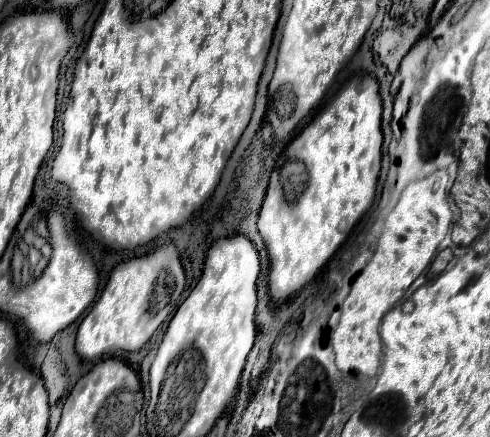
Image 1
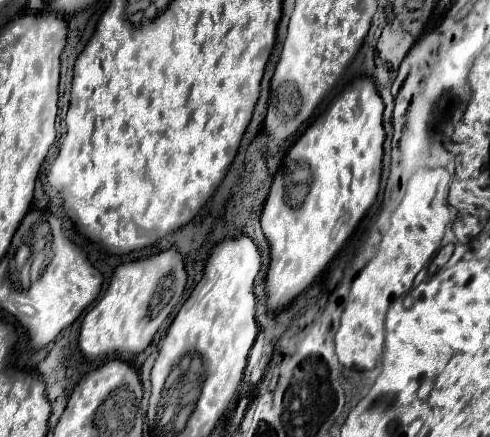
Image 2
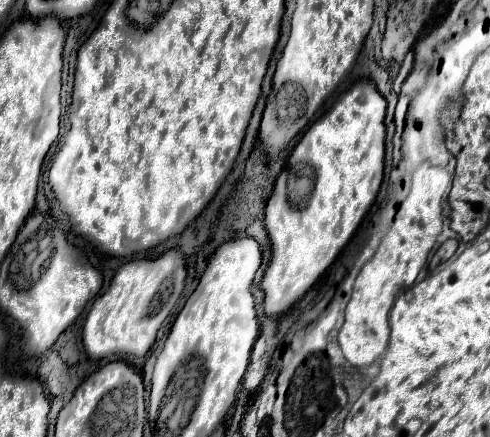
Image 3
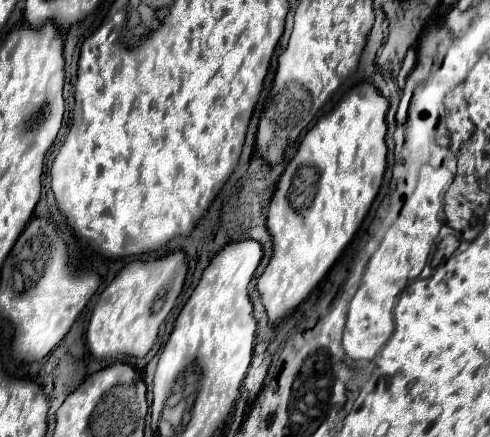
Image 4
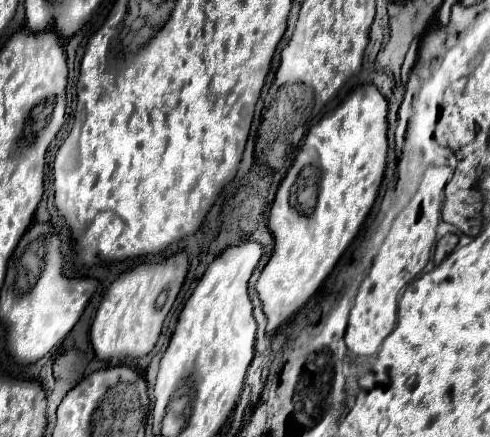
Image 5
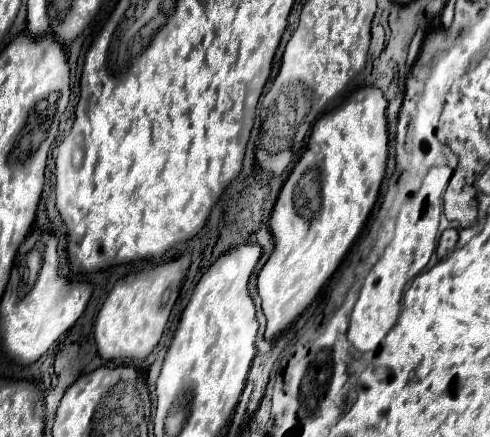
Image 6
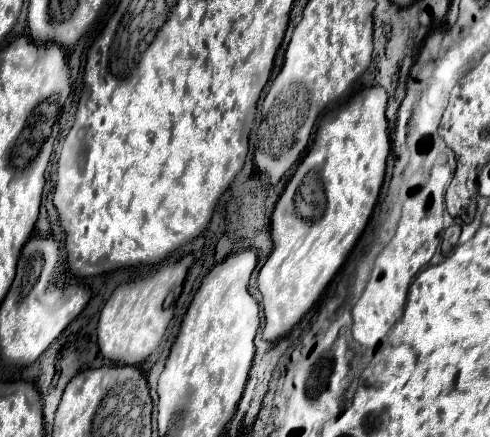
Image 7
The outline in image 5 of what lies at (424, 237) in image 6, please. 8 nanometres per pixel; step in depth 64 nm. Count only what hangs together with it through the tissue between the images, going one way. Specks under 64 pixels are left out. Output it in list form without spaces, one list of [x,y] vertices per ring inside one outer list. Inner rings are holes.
[[[430,166],[422,178],[422,184],[410,204],[396,216],[392,230],[382,244],[374,266],[368,274],[372,288],[360,288],[356,302],[350,310],[350,320],[346,328],[346,346],[356,356],[370,356],[374,354],[382,340],[394,330],[396,324],[396,310],[398,310],[398,292],[414,280],[424,266],[428,264],[430,250],[436,242],[436,226],[440,222],[442,210],[442,196],[448,180],[452,178],[452,170],[448,166]]]

